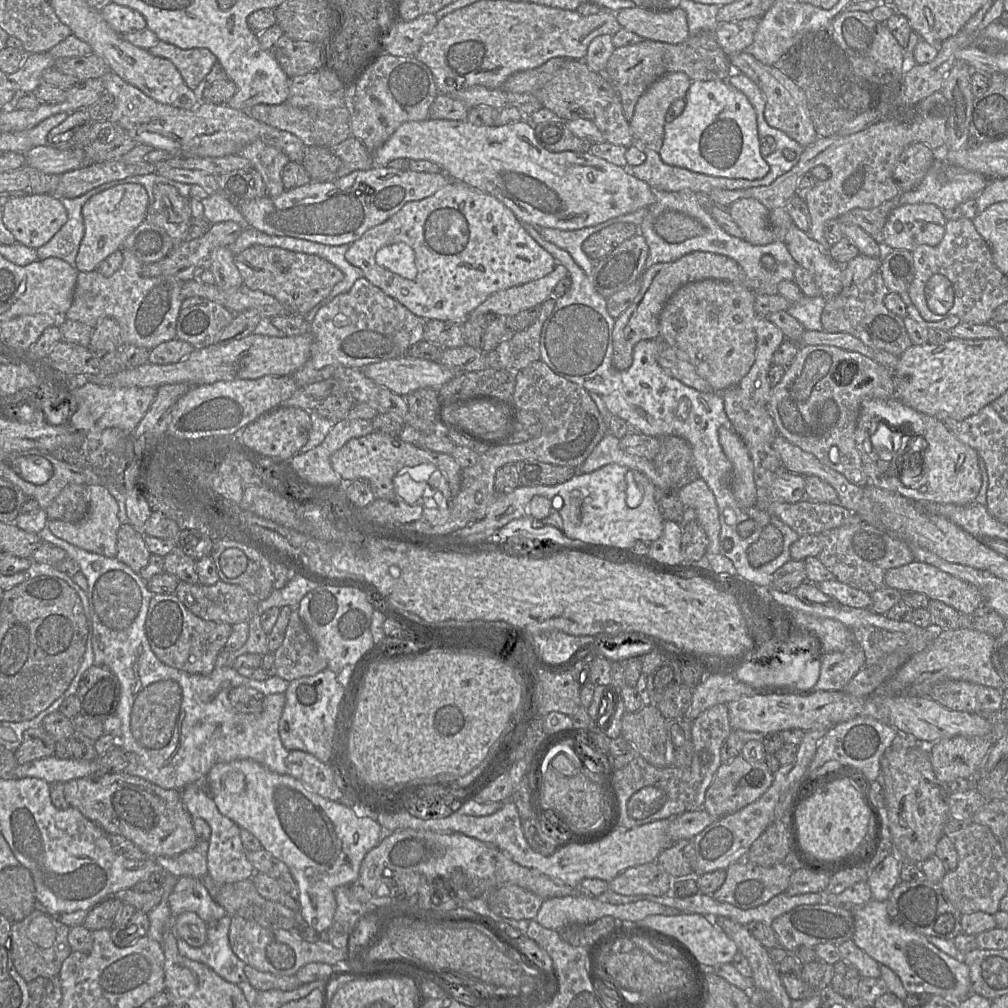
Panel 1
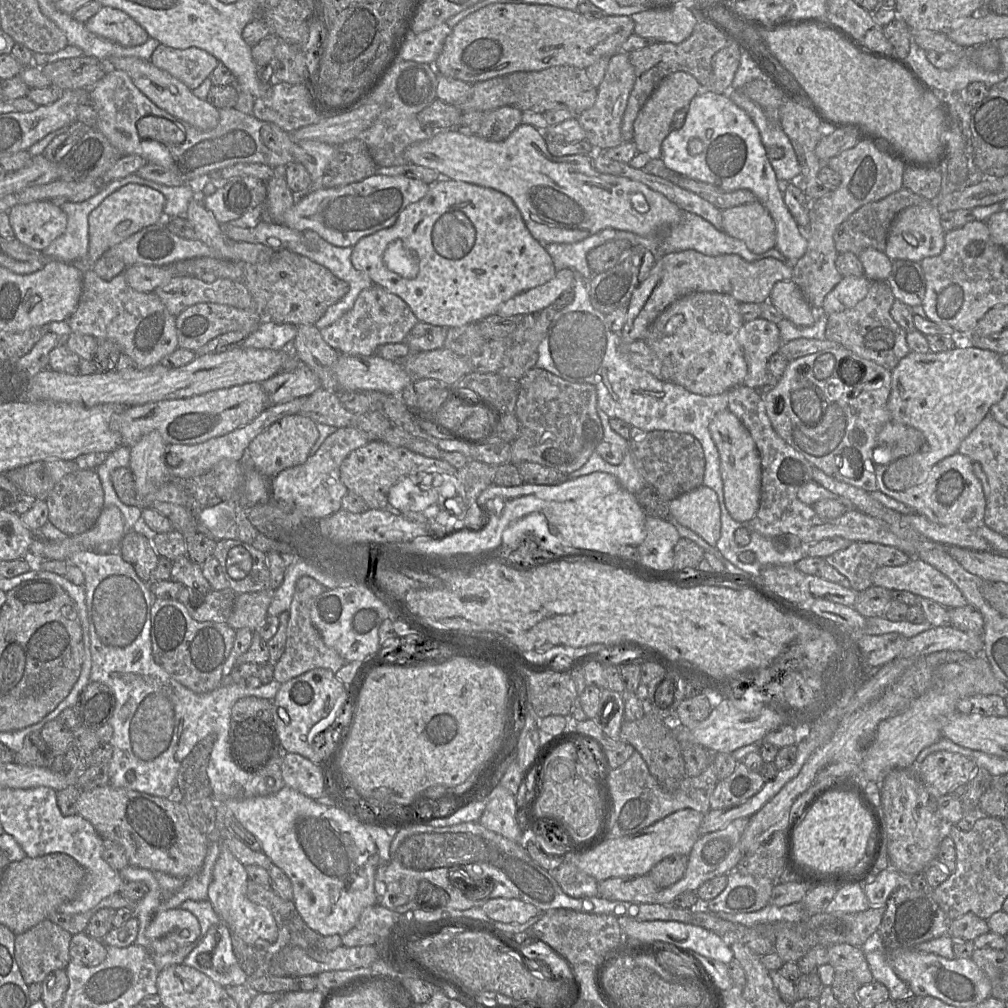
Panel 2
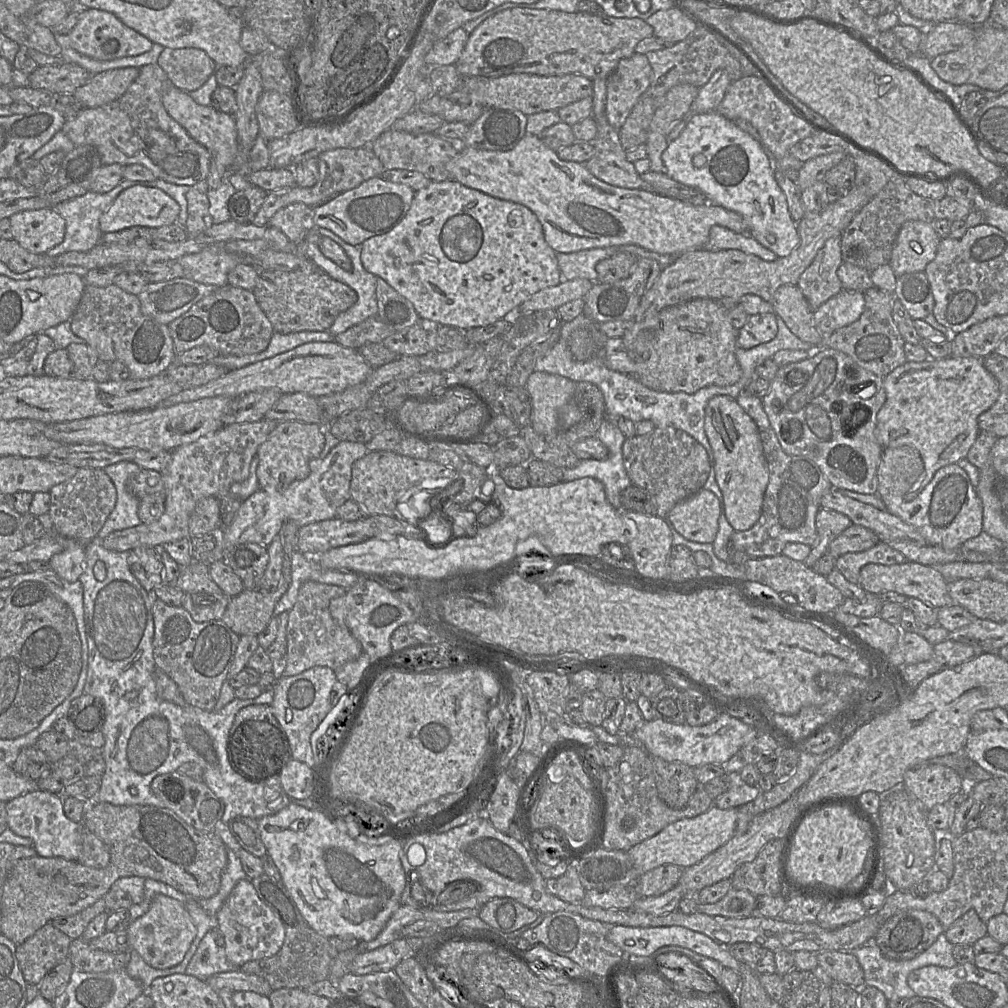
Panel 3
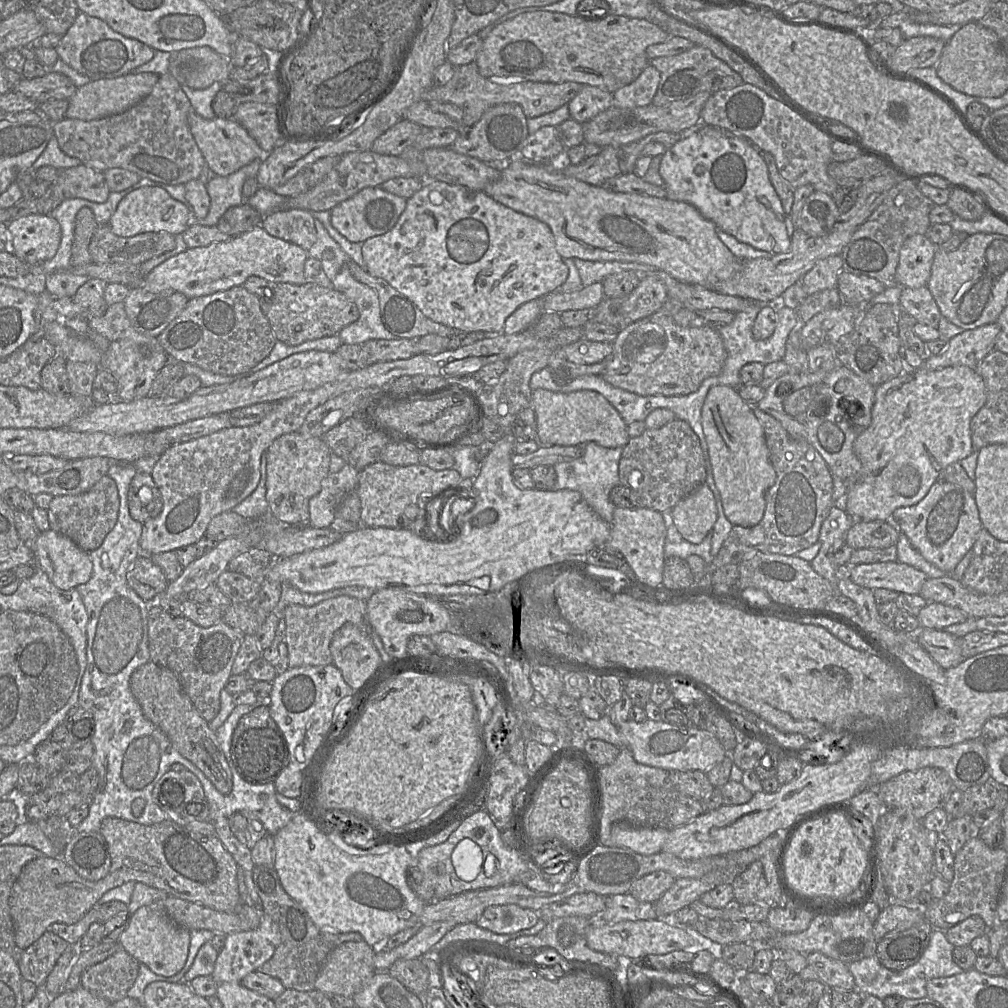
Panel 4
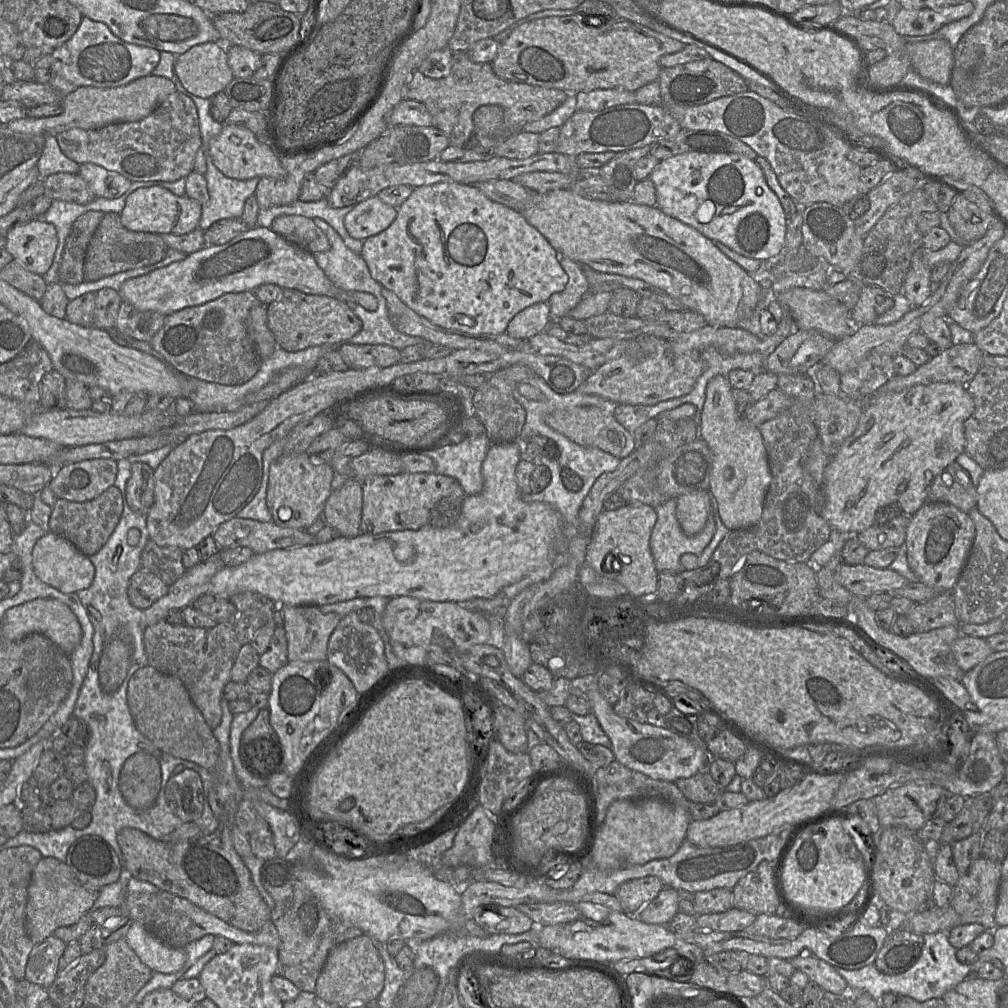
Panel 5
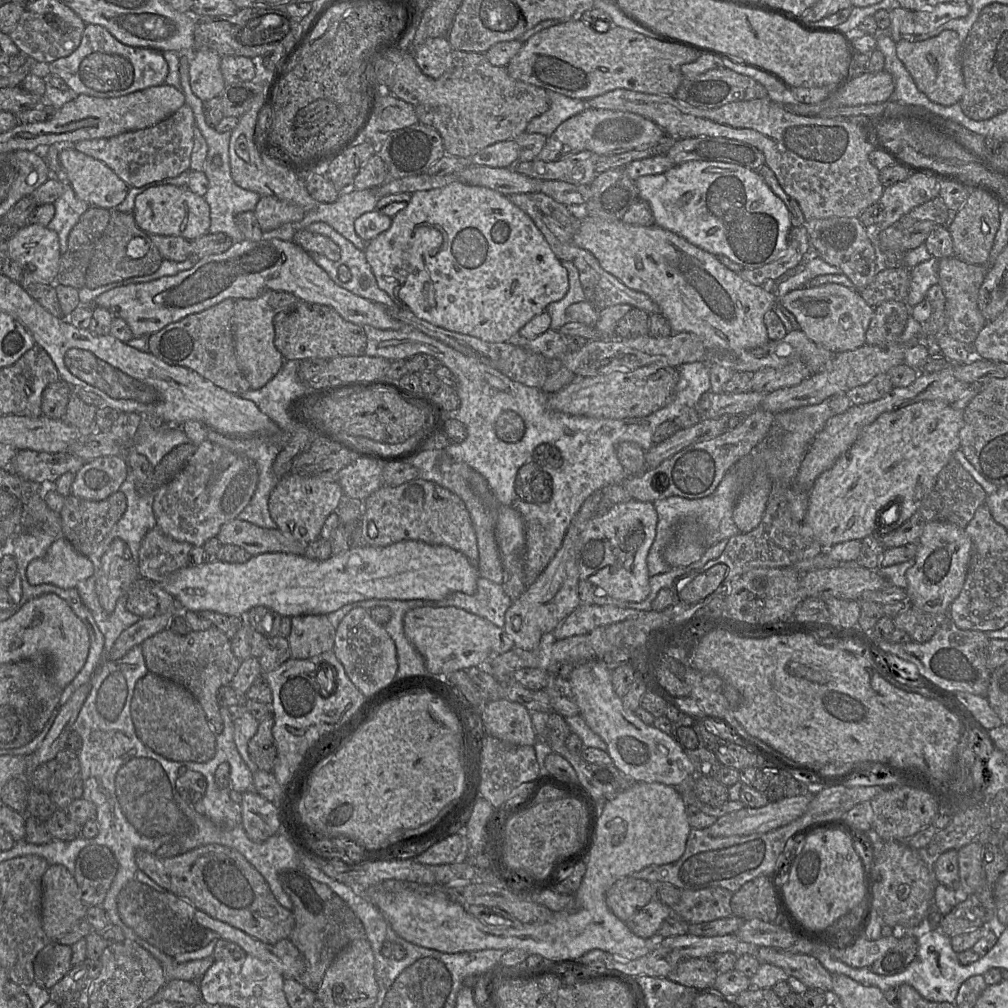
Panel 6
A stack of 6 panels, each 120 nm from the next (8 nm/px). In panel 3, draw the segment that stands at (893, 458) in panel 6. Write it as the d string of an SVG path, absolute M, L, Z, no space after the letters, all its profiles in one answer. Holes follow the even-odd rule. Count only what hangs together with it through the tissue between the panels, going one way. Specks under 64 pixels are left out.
M948 357L928 359L923 362L906 362L884 378L886 401L877 414L876 438L882 447L909 447L916 450L924 464L923 479L918 486L904 495L904 501L912 501L932 480L942 467L956 464L966 458L980 430L978 417L997 401L1000 395L999 383L984 367L978 357Z

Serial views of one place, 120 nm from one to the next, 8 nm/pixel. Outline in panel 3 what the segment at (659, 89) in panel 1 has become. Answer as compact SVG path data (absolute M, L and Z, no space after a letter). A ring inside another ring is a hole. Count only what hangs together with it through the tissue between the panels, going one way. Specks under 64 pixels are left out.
M690 84L676 85L667 92L655 110L645 142L650 171L665 173L662 153L668 146L667 134L673 124L683 117L688 117L698 89Z

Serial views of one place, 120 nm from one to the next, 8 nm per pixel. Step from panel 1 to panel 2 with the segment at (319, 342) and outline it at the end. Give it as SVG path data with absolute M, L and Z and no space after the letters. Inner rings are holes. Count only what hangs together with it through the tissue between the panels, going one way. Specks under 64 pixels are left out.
M374 284L359 293L350 311L333 324L322 328L320 333L324 341L339 354L372 356L382 345L403 343L418 322L409 306L400 297ZM304 363L291 371L281 371L260 383L270 405L288 402L295 398L308 397L321 388L319 377Z

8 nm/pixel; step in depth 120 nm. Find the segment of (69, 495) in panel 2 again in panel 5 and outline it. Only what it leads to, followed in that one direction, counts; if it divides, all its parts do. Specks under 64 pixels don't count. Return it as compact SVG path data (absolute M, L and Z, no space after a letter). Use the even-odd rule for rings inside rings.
M111 486L98 497L85 502L57 499L49 519L49 532L70 541L88 557L98 552L116 528L123 512L123 498L116 486Z

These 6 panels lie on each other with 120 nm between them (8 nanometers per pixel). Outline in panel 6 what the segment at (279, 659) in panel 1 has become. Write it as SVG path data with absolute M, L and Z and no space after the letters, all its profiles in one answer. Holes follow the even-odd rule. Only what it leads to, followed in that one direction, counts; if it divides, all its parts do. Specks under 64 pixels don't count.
M326 615L291 617L288 636L291 658L306 659L333 649L336 629Z

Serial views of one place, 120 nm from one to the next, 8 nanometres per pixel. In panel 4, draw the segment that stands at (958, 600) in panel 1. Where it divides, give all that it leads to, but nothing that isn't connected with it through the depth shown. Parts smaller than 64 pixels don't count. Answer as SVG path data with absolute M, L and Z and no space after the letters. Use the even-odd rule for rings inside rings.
M897 561L859 564L845 574L855 584L870 590L884 588L913 595L920 593L928 578L924 572Z

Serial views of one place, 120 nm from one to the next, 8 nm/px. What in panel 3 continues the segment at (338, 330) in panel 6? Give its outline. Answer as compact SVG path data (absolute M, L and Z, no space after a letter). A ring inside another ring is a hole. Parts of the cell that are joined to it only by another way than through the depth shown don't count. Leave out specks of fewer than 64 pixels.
M315 264L290 272L259 270L252 292L274 331L284 334L328 331L337 316L357 301L357 294L353 289L331 278Z

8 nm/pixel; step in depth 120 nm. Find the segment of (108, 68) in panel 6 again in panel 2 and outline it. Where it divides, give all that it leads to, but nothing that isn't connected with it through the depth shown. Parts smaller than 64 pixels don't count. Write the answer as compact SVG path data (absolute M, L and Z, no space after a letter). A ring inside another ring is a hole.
M102 6L85 26L90 32L127 47L142 45L150 37L127 13L109 6Z

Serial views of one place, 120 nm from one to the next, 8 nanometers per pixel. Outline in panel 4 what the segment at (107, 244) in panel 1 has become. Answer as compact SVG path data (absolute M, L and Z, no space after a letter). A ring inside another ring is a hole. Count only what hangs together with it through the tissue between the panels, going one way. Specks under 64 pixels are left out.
M145 186L128 193L119 202L109 220L109 226L113 233L122 237L143 232L168 232L177 236L185 232L192 221L192 211L184 203L174 199L163 188Z

